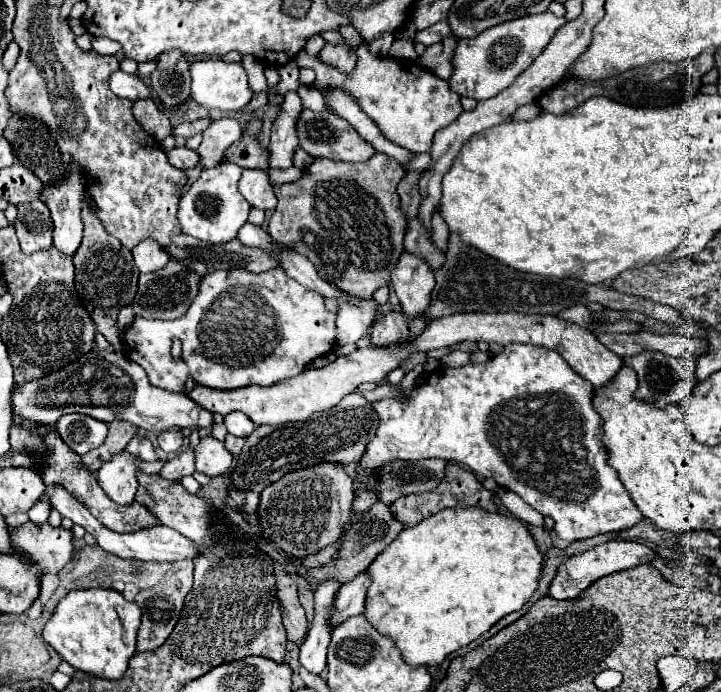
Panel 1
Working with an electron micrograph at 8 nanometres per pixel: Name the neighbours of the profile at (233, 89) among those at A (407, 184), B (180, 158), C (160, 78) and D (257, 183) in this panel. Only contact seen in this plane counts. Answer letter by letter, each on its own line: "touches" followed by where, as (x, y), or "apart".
A: apart
B: apart
C: touches (190, 81)
D: apart

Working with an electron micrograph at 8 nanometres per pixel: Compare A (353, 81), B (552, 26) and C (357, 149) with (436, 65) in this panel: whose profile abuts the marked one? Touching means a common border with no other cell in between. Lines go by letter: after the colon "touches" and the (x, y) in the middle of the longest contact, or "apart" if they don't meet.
A: touches (431, 71)
B: touches (451, 60)
C: apart

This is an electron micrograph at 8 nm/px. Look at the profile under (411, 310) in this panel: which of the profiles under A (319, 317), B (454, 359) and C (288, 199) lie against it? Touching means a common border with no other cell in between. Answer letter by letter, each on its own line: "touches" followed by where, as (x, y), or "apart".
A: apart
B: apart
C: touches (395, 266)

